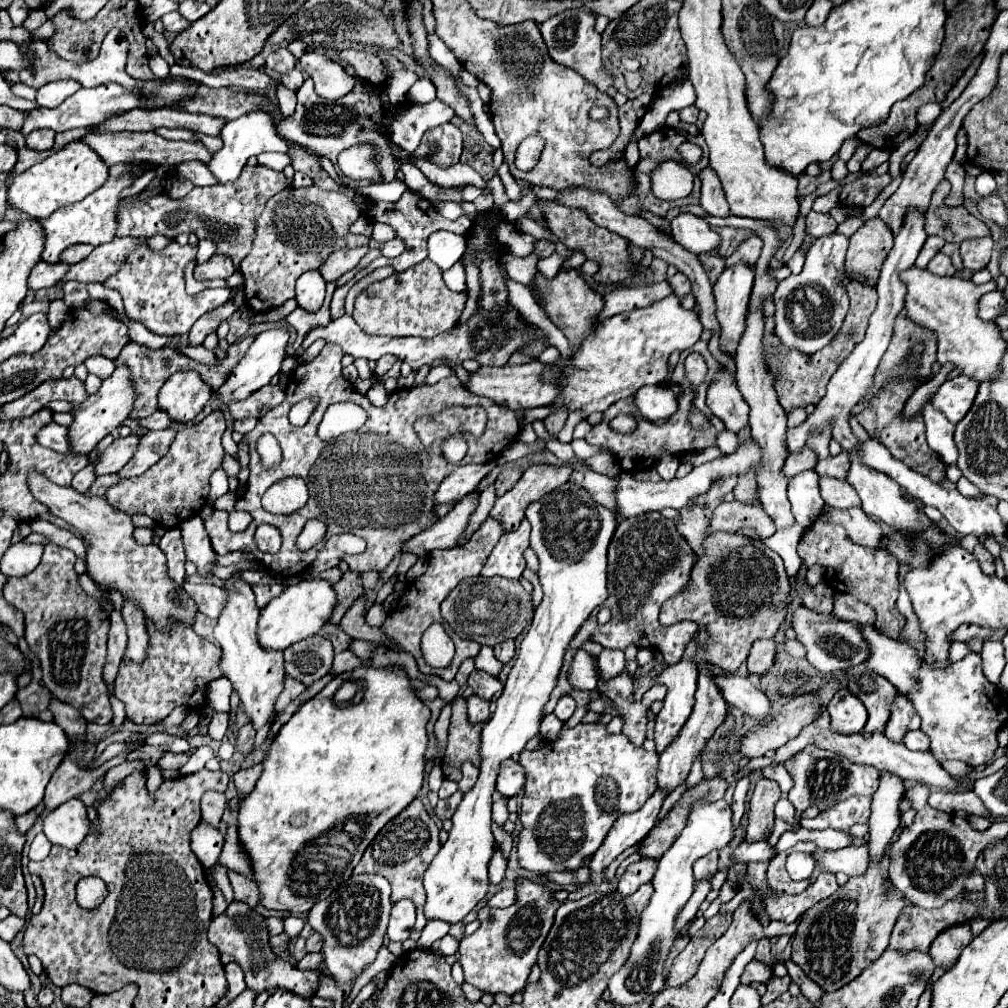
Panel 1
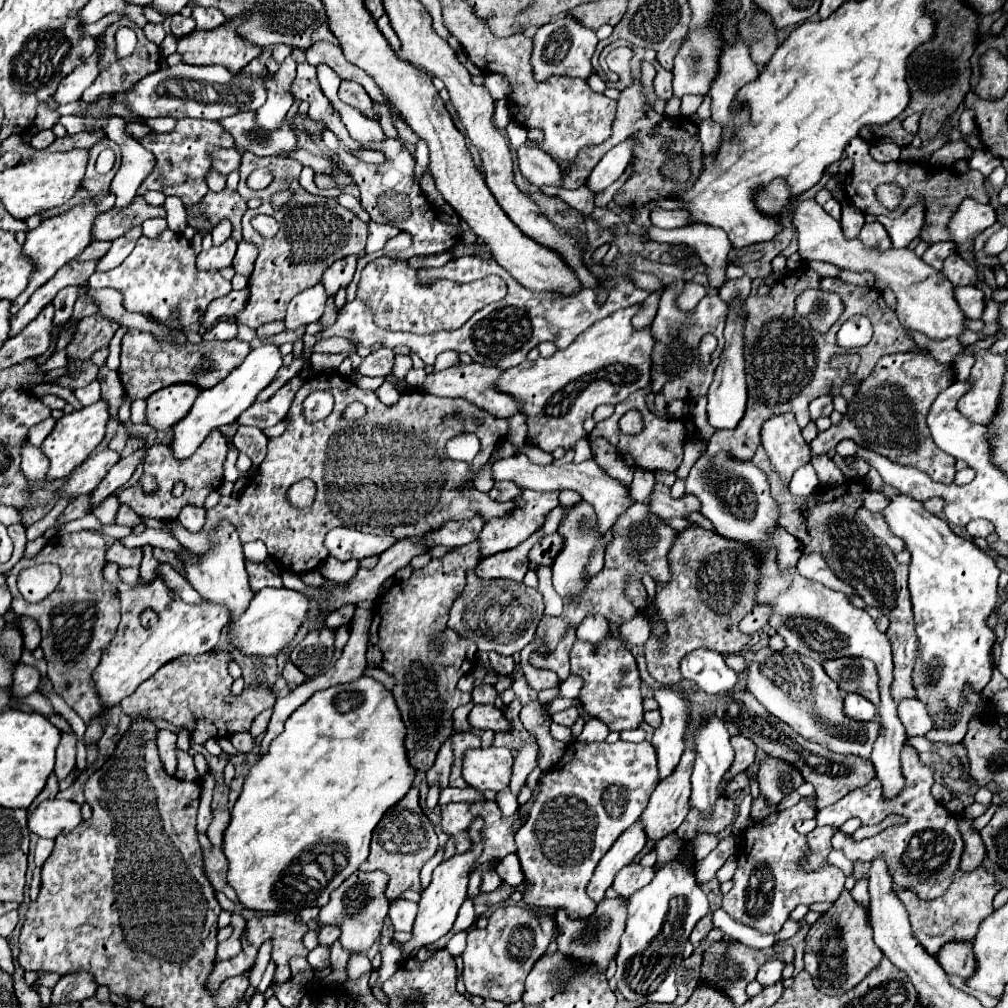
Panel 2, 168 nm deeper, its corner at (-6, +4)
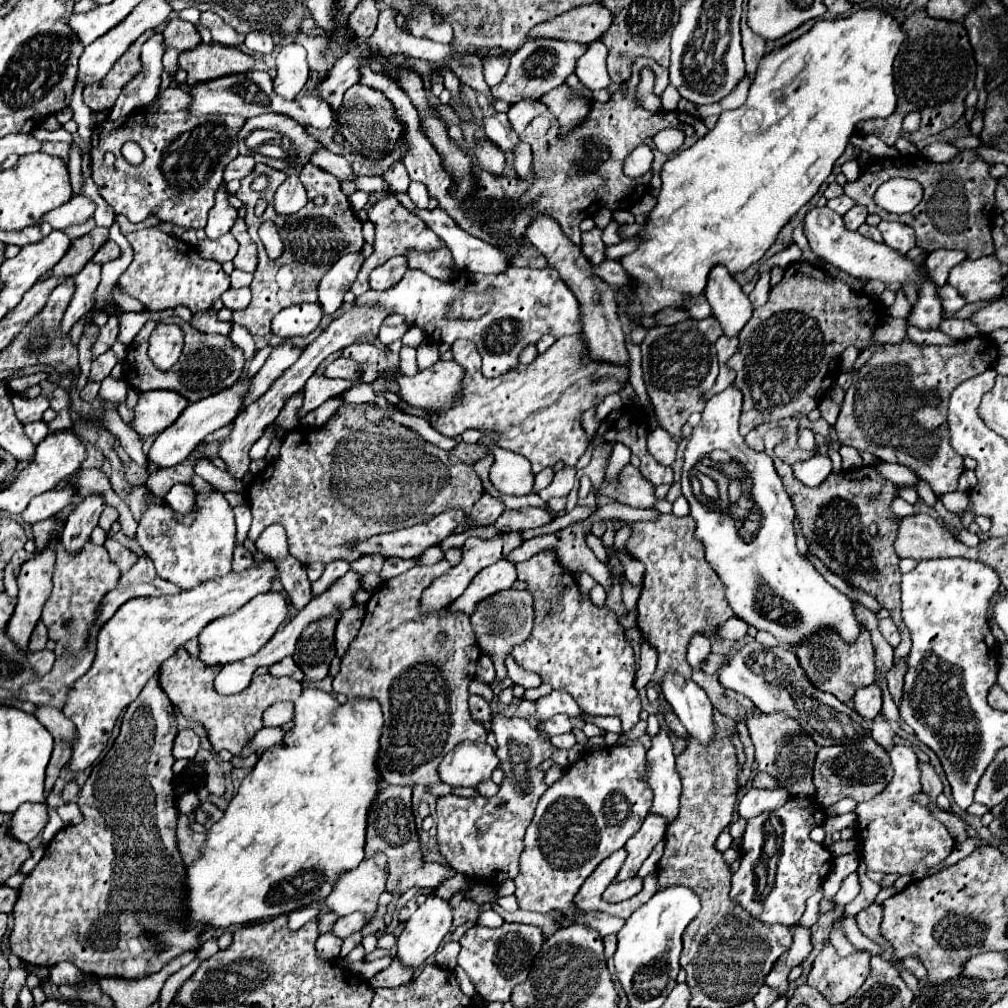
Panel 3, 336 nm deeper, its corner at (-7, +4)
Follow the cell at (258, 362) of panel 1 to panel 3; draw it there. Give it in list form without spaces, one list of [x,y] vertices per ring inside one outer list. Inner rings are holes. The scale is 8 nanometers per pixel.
[[[241,376],[239,382],[233,384],[233,386],[229,386],[227,390],[221,390],[219,394],[213,394],[213,396],[207,396],[207,398],[201,398],[199,402],[191,402],[191,404],[181,412],[181,416],[177,418],[177,422],[173,422],[167,430],[163,430],[163,432],[155,438],[155,442],[153,442],[153,446],[151,446],[149,454],[147,454],[147,458],[153,460],[153,462],[155,462],[157,466],[161,466],[161,468],[181,464],[181,462],[197,448],[197,444],[199,444],[207,434],[211,434],[211,432],[215,432],[215,430],[219,430],[219,428],[223,428],[223,426],[233,424],[233,420],[235,420],[237,414],[241,412],[243,394],[247,392],[247,386],[251,386],[251,378],[253,378],[253,376]]]

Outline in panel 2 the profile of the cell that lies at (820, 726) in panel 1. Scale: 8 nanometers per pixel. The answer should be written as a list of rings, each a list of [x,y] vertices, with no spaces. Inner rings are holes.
[[[768,646],[760,648],[746,668],[746,688],[754,698],[776,718],[792,726],[802,738],[816,742],[832,752],[856,754],[862,758],[870,756],[874,738],[878,736],[878,724],[852,720],[844,714],[844,698],[838,690],[838,684],[822,670],[820,662],[806,658],[794,650],[770,650]]]

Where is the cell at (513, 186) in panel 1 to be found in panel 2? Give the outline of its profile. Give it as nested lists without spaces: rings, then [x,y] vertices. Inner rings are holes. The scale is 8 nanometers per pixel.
[[[511,121],[506,127],[506,133],[510,141],[510,147],[517,150],[527,138],[527,130],[517,122]]]

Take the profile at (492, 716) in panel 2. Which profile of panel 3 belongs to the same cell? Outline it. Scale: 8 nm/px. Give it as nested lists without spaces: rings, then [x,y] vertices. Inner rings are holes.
[[[503,714],[491,716],[491,730],[497,738],[499,768],[505,772],[505,782],[499,794],[493,798],[475,796],[445,796],[437,800],[437,840],[439,850],[447,858],[449,866],[467,878],[483,880],[489,884],[501,884],[507,878],[517,876],[519,854],[523,852],[523,836],[535,806],[547,790],[543,772],[537,770],[539,762],[551,756],[551,744],[545,742],[535,728],[523,718],[507,718]]]

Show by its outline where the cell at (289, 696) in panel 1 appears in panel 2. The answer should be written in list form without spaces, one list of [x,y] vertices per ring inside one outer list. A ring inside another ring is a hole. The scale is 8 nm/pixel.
[[[290,660],[286,662],[286,666],[284,666],[284,670],[282,670],[282,676],[286,678],[288,684],[302,684],[302,682],[306,680],[306,676],[304,676]]]

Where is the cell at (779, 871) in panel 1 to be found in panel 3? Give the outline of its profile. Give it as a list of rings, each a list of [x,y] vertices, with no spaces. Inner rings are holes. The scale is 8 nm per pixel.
[[[839,814],[839,816],[827,816],[825,822],[823,822],[823,828],[825,828],[825,840],[823,844],[833,844],[833,838],[831,834],[833,832],[841,832],[843,828],[847,826],[855,826],[855,816],[853,814]]]

